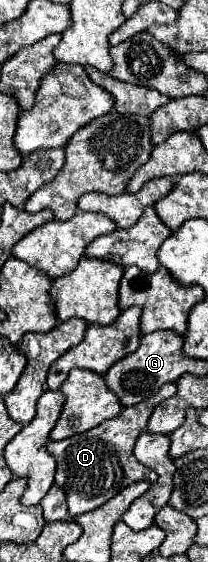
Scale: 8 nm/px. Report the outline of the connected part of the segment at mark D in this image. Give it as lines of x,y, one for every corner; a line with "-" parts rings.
166,384
156,394
146,398
146,402
122,408
114,420
104,420
100,426
96,426
88,432
82,432
82,434
76,434
76,436
58,440
58,442
48,442
46,448
50,450
50,454
56,460
54,484
64,490
68,514
72,518
106,504
110,498
114,498
116,492
124,490
126,486
130,486
138,480
148,480
148,482
158,480
154,470
142,466
134,458
132,448
134,448
136,438
146,430
146,422
148,422
152,410
174,394
176,394
176,384

